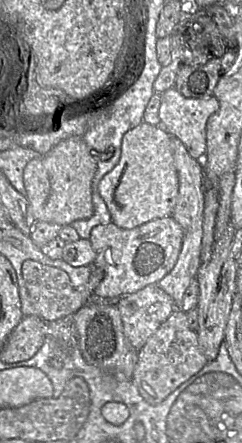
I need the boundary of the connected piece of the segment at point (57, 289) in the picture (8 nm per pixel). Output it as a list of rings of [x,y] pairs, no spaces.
[[[25,260],[21,267],[23,279],[30,298],[36,308],[36,315],[45,321],[55,321],[73,315],[89,302],[92,295],[87,287],[75,289],[68,274],[56,267],[41,264],[34,260]]]

